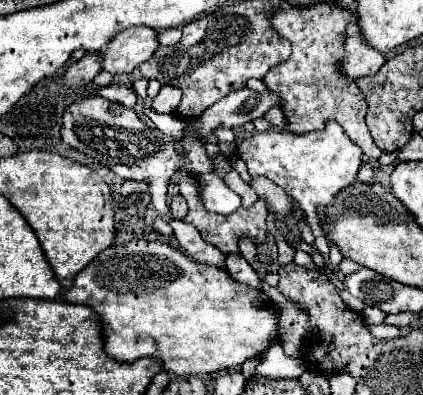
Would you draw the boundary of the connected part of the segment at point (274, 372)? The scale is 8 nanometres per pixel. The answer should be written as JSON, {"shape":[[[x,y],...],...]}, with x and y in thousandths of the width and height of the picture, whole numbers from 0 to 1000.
{"shape":[[[638,873],[629,894],[615,904],[615,924],[605,929],[605,944],[619,954],[648,954],[648,959],[704,959],[719,944],[719,914],[681,904],[667,884],[667,873]]]}

